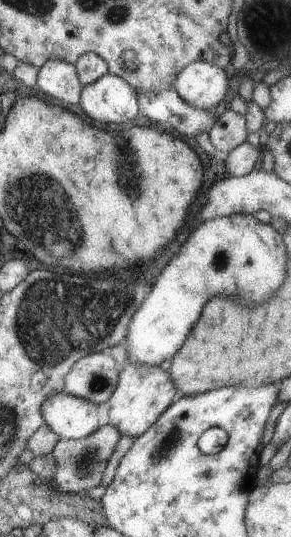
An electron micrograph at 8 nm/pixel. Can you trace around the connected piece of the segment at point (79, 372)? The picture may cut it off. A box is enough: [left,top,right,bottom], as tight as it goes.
[59,351,119,405]

